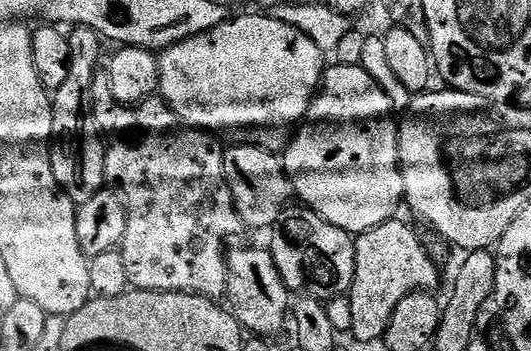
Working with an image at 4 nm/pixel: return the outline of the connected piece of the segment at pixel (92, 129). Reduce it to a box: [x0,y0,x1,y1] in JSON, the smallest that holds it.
[49,27,106,205]

